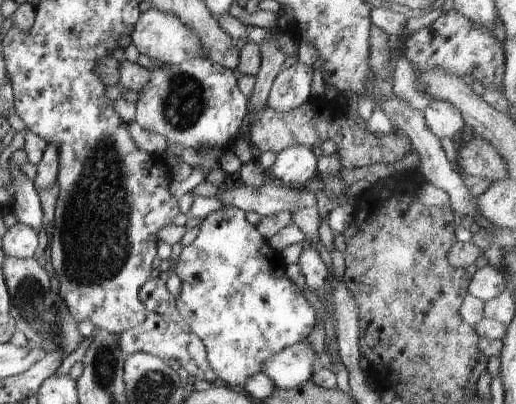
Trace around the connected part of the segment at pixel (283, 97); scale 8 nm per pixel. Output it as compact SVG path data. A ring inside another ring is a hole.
M299 61L282 70L272 84L268 107L276 112L300 108L311 97L313 69Z

